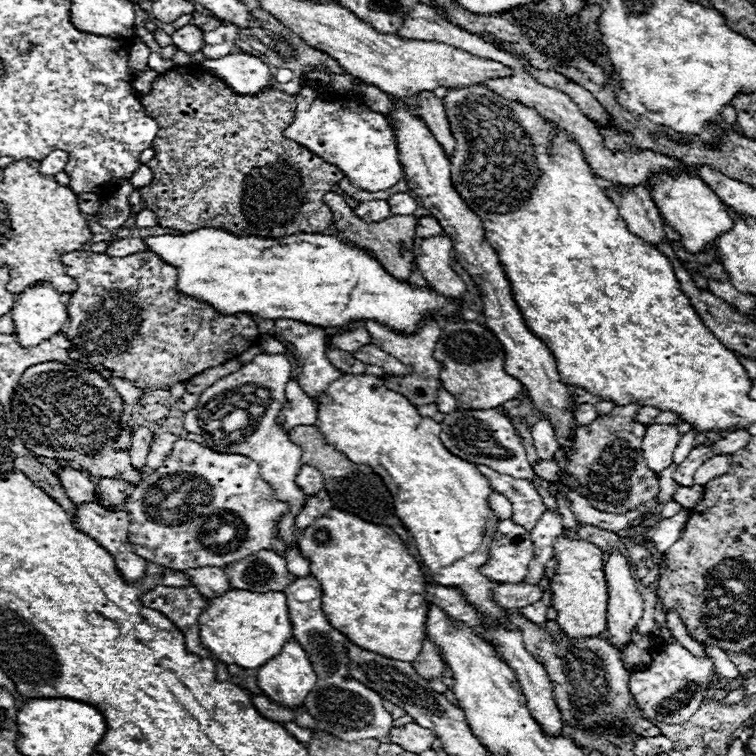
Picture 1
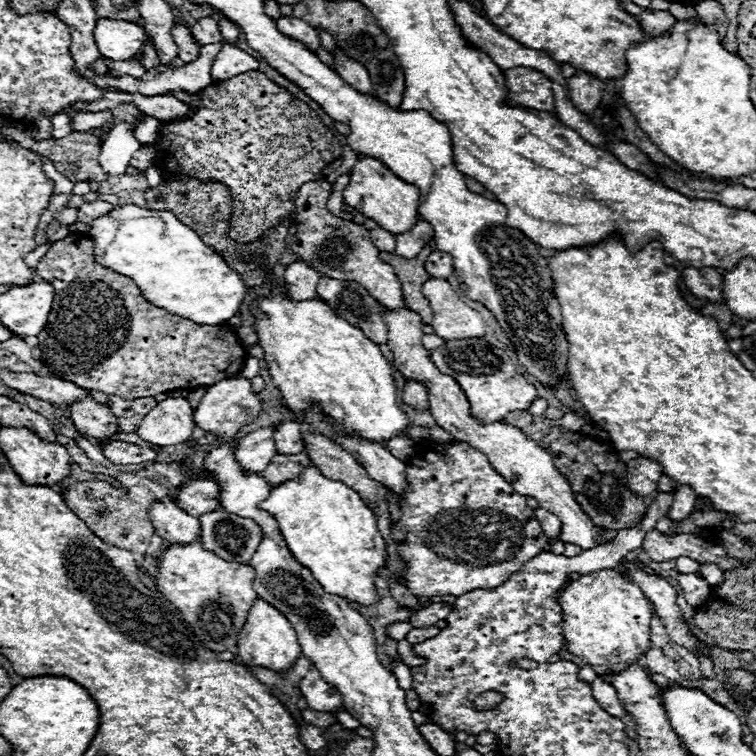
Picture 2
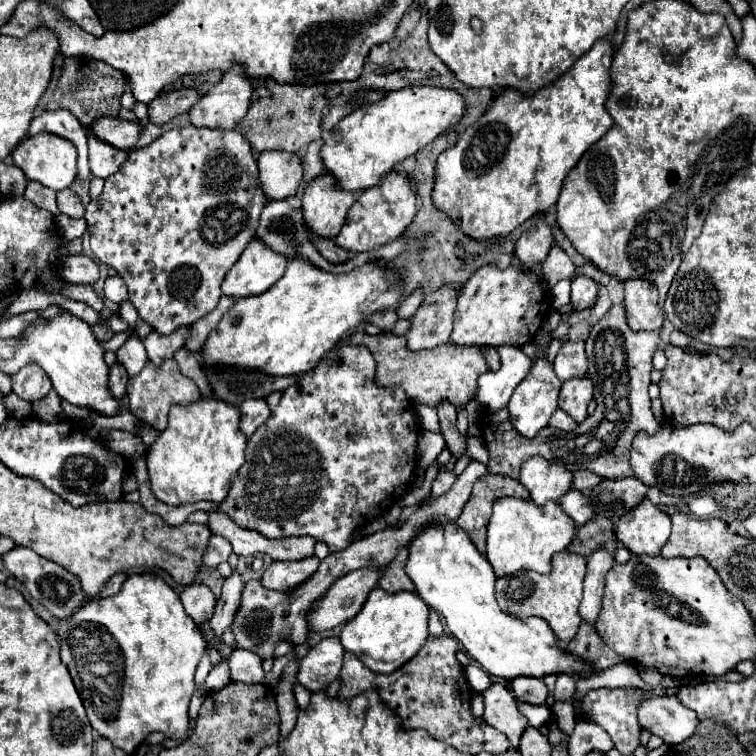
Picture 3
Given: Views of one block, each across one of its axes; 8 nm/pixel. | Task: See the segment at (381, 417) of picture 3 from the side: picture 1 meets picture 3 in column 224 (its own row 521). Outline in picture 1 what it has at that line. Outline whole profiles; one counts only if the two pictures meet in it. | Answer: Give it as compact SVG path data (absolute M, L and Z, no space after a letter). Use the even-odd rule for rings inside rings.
M500 520L488 548L488 560L480 566L480 572L492 582L522 582L532 558L534 544L530 540L530 532L512 520Z

